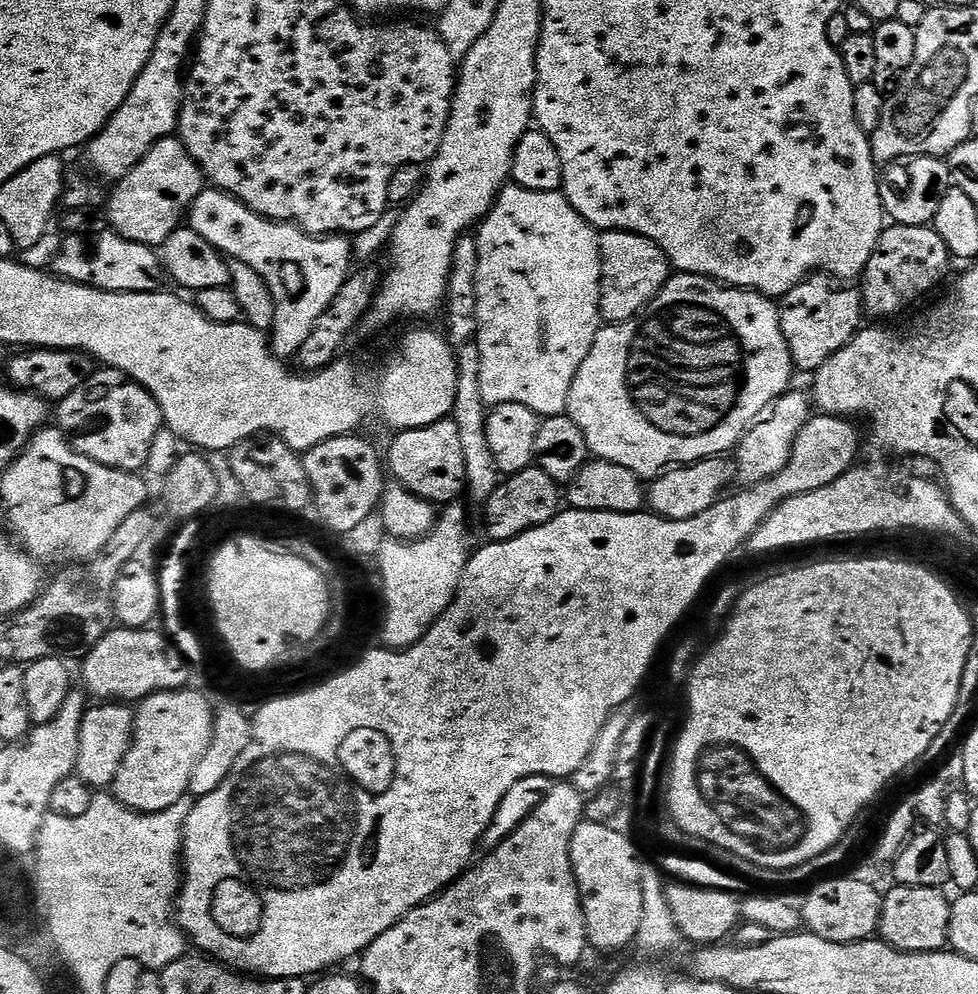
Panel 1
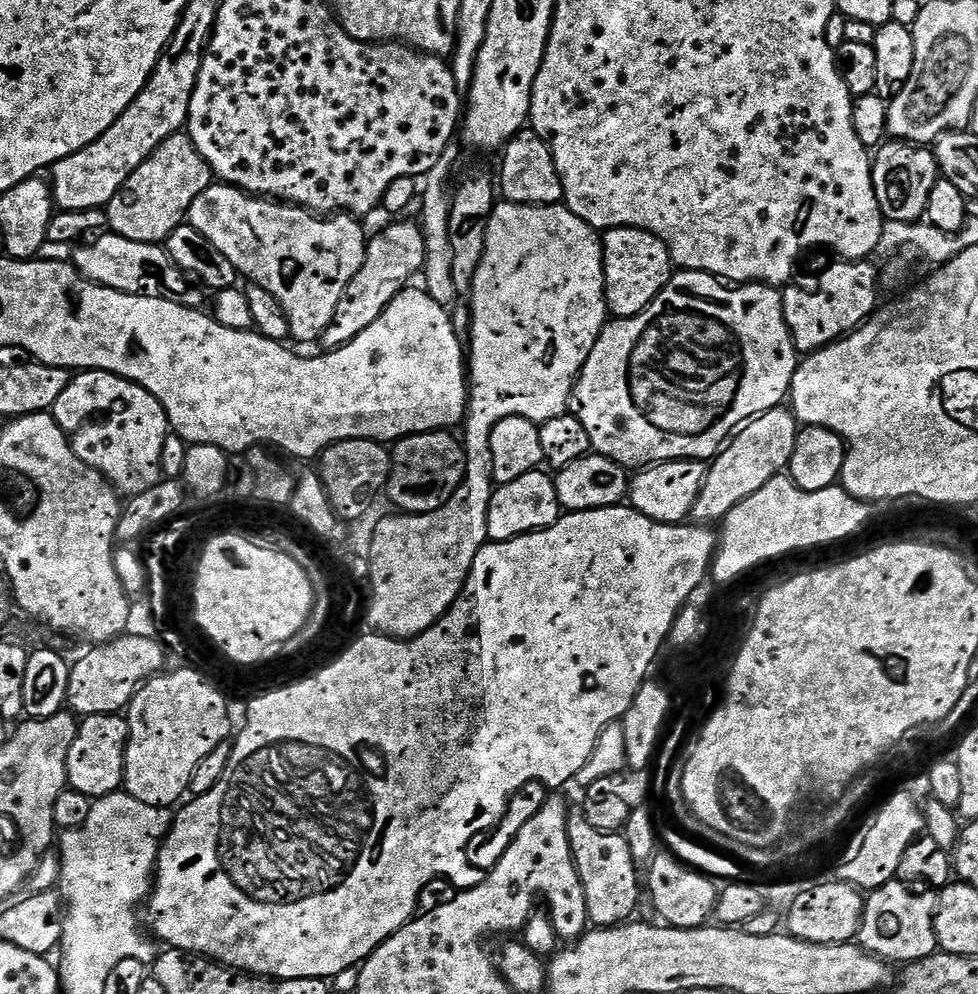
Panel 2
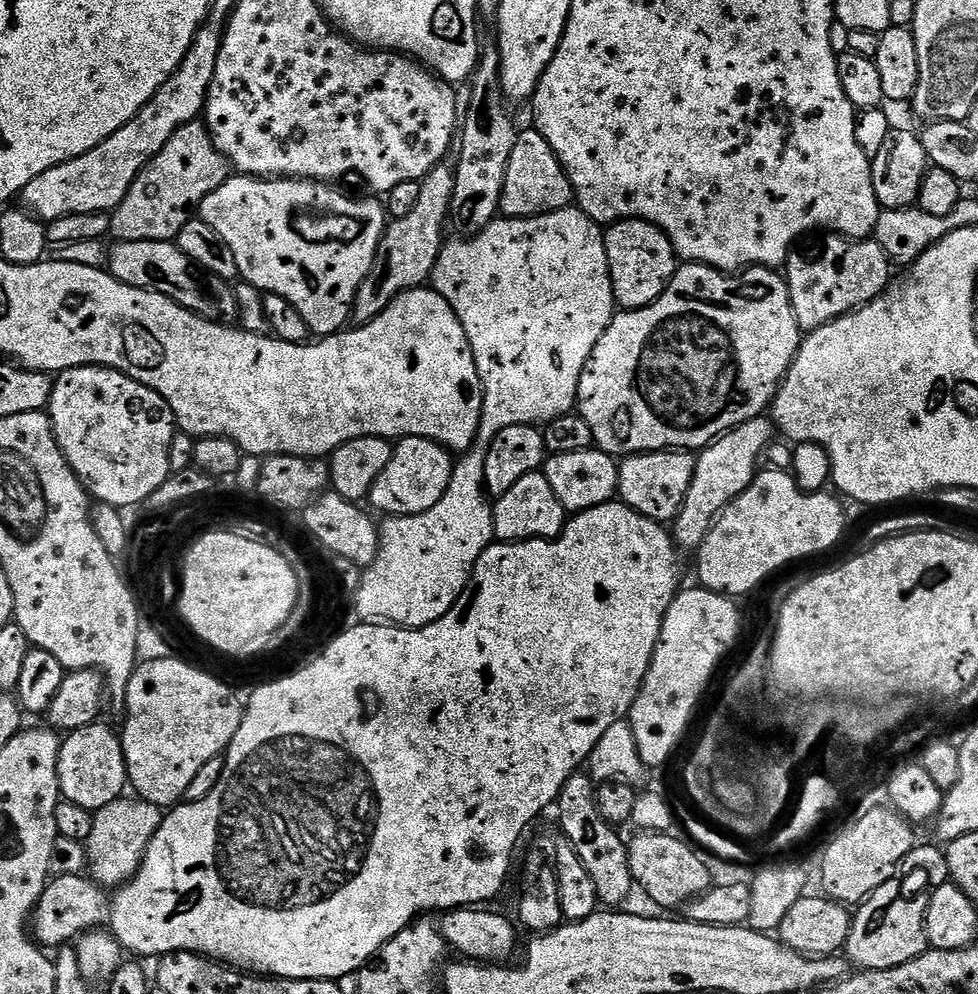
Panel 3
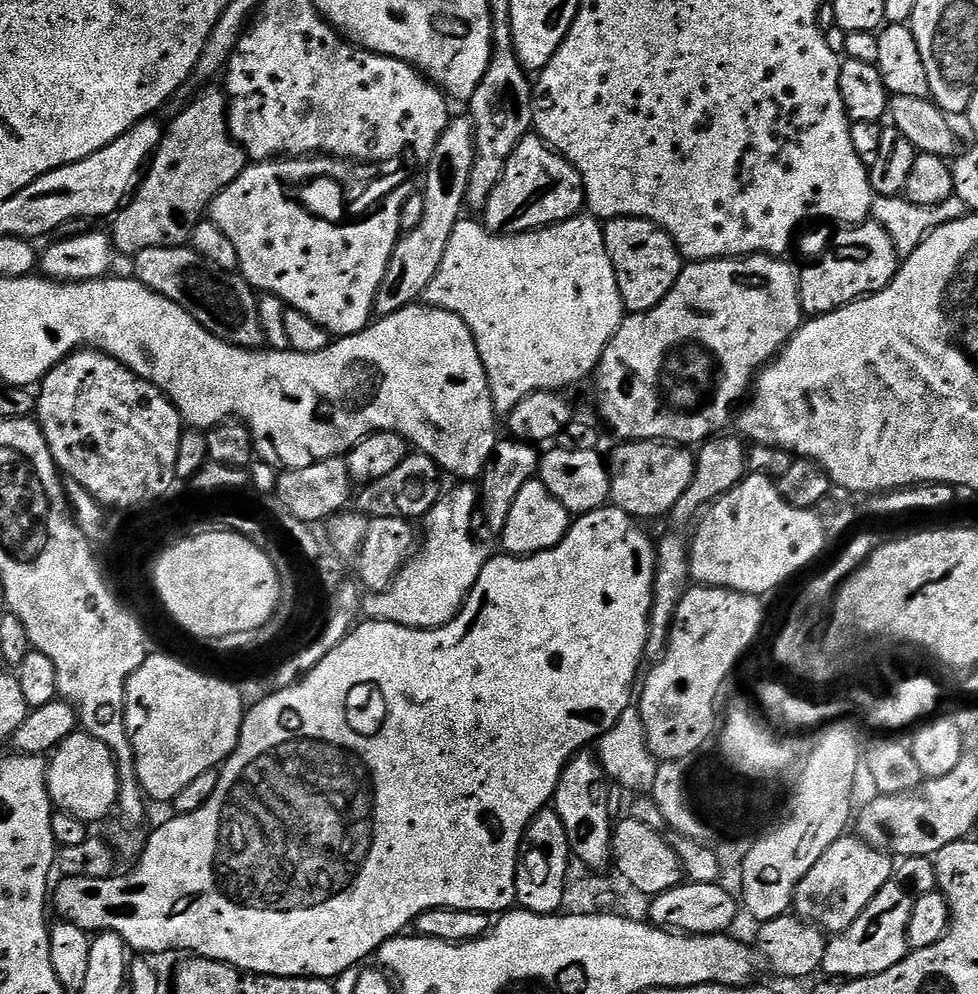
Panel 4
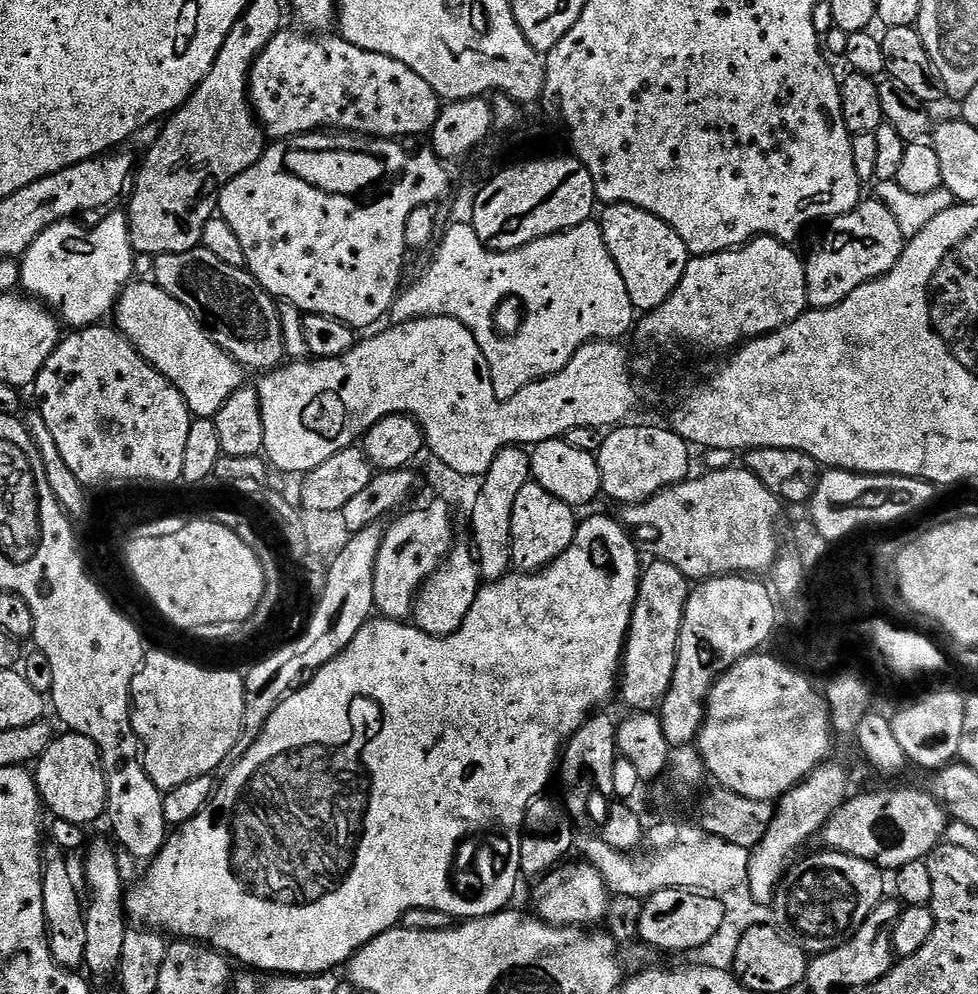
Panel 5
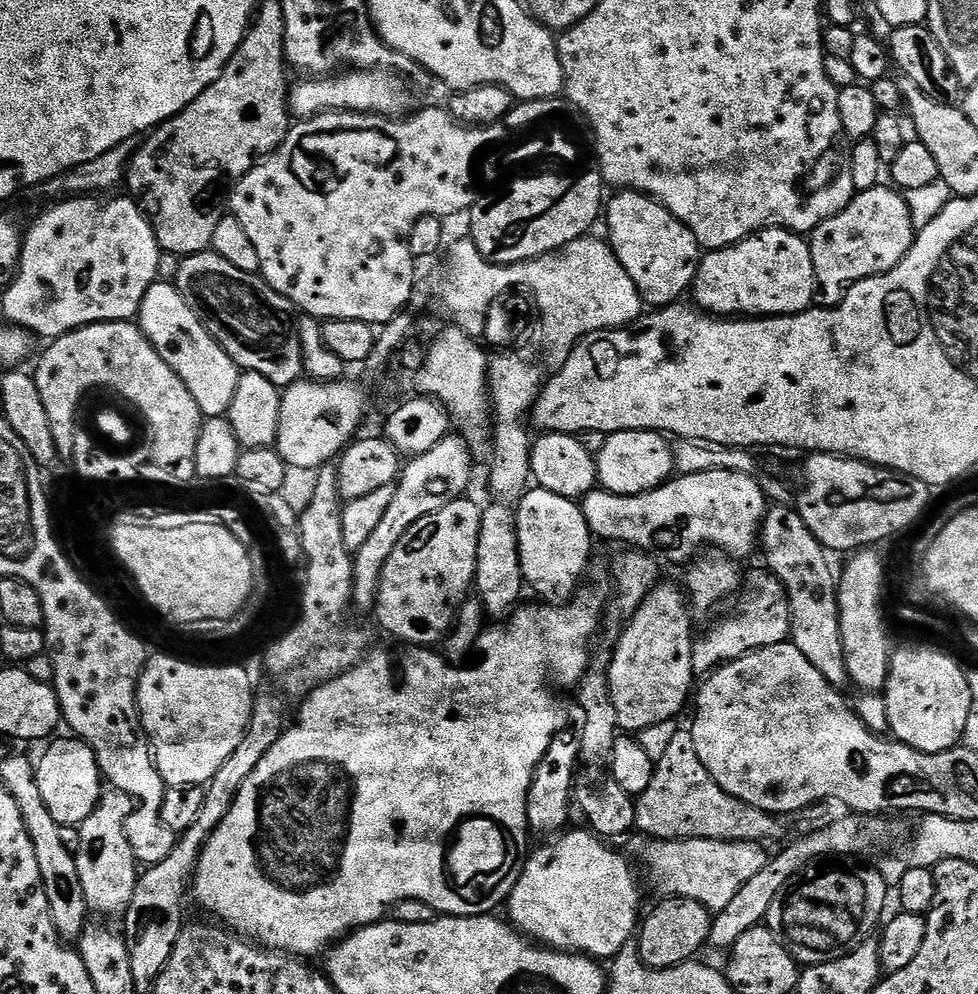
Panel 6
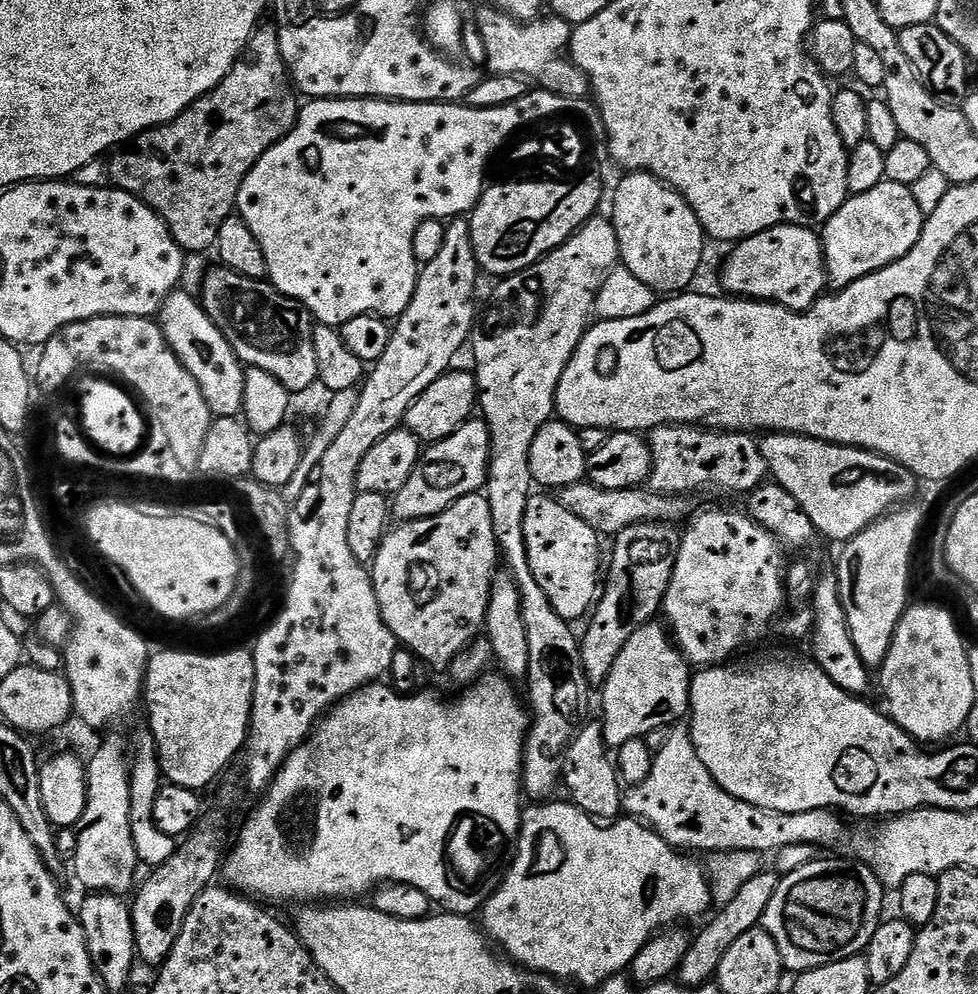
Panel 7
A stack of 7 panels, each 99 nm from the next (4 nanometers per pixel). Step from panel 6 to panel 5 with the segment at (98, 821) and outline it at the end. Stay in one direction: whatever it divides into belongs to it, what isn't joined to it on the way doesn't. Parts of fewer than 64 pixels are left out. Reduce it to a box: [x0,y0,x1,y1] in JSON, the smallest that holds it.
[84,840,130,976]

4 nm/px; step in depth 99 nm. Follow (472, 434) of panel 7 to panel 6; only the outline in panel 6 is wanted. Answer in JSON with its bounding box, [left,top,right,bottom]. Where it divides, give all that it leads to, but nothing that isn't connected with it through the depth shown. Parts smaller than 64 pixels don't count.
[351,434,474,613]

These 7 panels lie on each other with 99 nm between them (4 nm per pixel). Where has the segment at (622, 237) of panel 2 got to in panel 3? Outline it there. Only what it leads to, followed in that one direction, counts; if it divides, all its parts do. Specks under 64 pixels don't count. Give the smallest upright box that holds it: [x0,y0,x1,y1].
[604,220,678,309]

